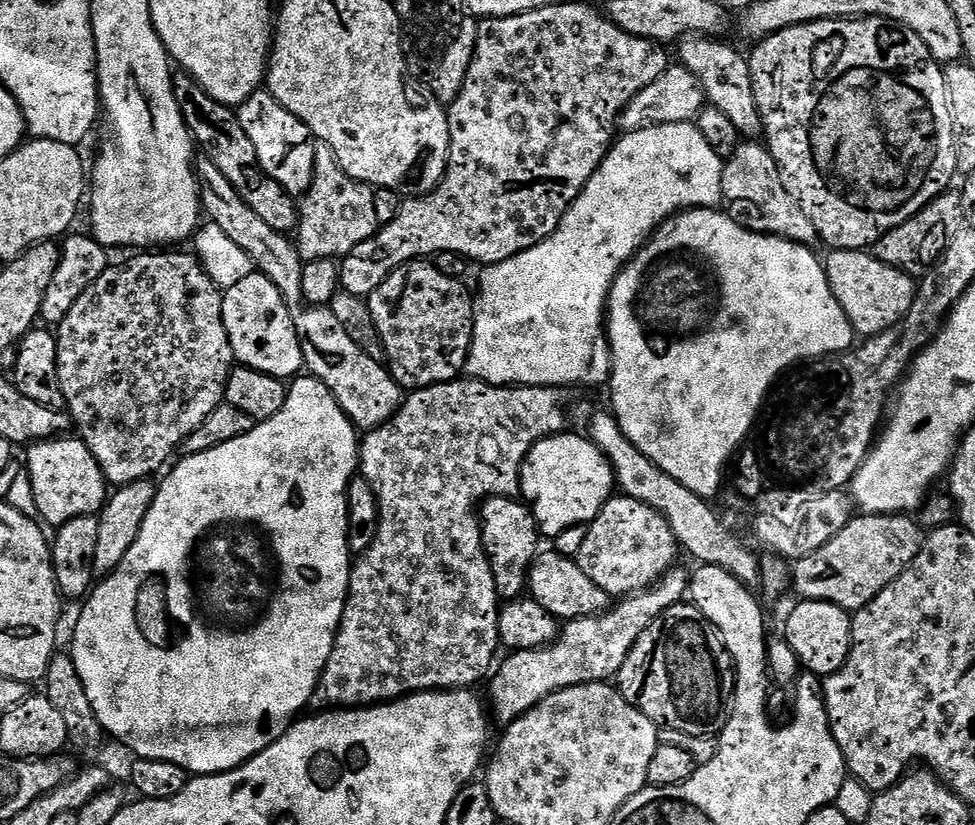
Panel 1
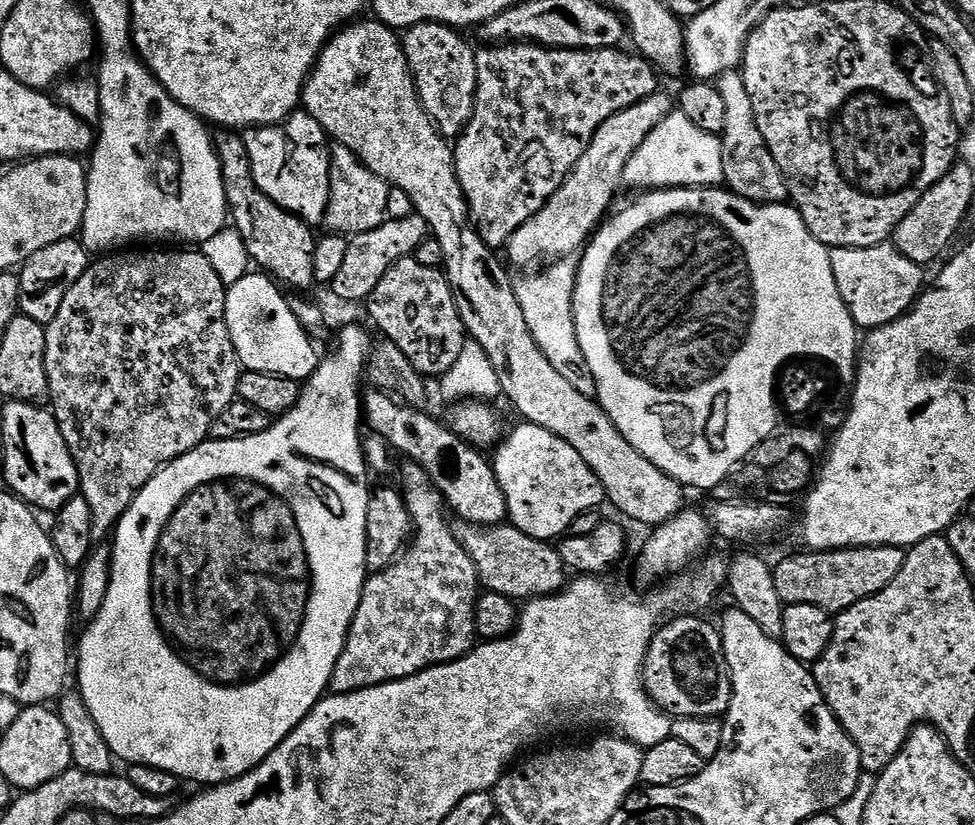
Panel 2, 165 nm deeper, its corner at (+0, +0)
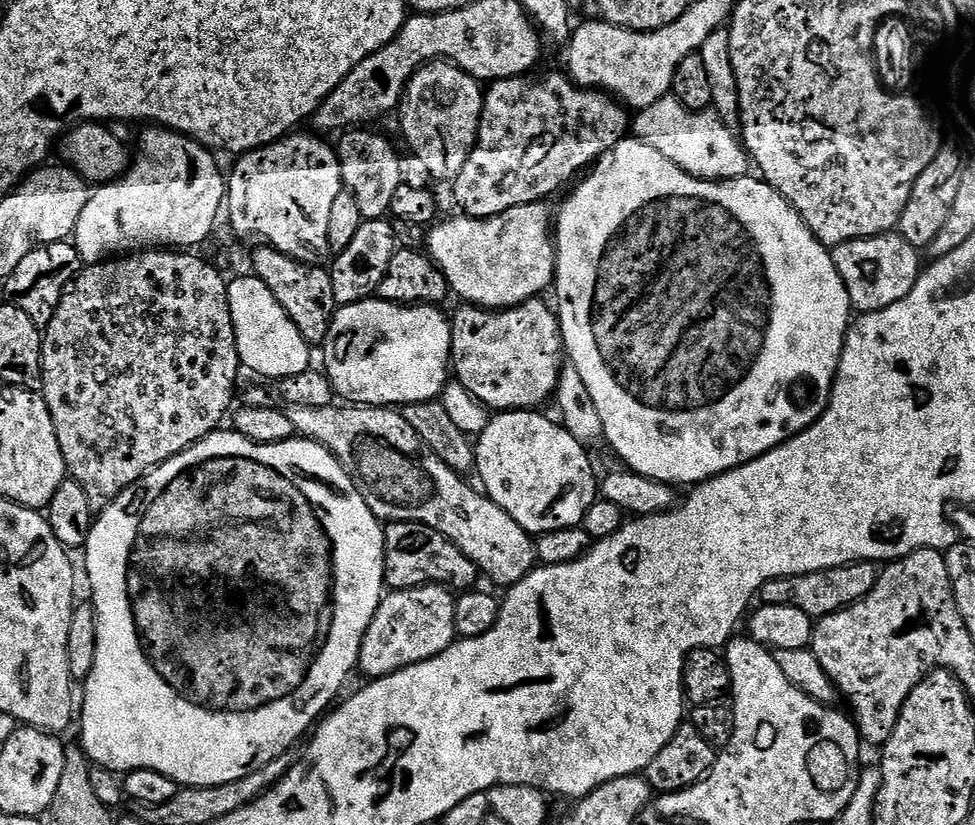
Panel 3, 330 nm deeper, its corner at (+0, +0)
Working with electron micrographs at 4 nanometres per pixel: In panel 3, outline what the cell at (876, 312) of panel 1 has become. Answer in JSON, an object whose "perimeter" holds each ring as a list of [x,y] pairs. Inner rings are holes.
{"perimeter":[[[898,234],[868,236],[864,240],[851,240],[831,249],[832,261],[848,291],[848,297],[857,313],[881,312],[894,302],[902,302],[914,290],[921,274],[921,253]]]}

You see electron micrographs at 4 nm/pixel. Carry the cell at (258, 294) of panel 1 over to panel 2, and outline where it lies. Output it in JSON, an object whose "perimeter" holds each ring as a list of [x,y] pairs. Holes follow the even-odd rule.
{"perimeter":[[[255,274],[243,276],[238,282],[234,282],[228,288],[228,329],[230,330],[230,338],[234,342],[241,365],[243,365],[247,371],[265,372],[266,374],[274,374],[275,376],[288,376],[292,380],[299,380],[301,382],[306,381],[300,394],[300,400],[285,416],[279,417],[279,419],[273,422],[262,434],[243,436],[237,440],[214,440],[209,438],[205,440],[204,443],[198,445],[194,450],[190,450],[182,458],[178,458],[172,464],[167,464],[157,476],[150,478],[150,482],[146,482],[146,486],[133,498],[132,505],[128,507],[126,514],[120,519],[119,524],[117,524],[114,529],[114,540],[116,536],[116,544],[113,543],[111,545],[112,581],[109,584],[109,593],[106,594],[106,602],[102,602],[102,610],[90,621],[87,627],[85,627],[88,629],[85,630],[84,637],[80,640],[80,685],[78,685],[78,691],[80,697],[86,702],[90,714],[94,714],[94,722],[98,722],[98,730],[102,730],[102,738],[106,738],[113,757],[120,759],[121,756],[122,759],[128,760],[127,763],[129,765],[145,764],[146,766],[154,766],[158,770],[166,770],[170,774],[179,776],[181,781],[188,782],[188,780],[193,780],[194,783],[200,784],[196,786],[227,784],[228,781],[236,780],[239,776],[244,776],[250,770],[254,770],[304,721],[310,714],[310,710],[314,710],[316,703],[324,699],[332,683],[334,670],[338,666],[338,658],[342,654],[342,650],[348,641],[348,631],[354,622],[354,614],[358,610],[358,602],[364,593],[364,581],[369,575],[367,565],[368,538],[366,536],[366,510],[368,509],[368,498],[370,495],[370,488],[367,488],[370,469],[367,460],[364,458],[364,445],[359,428],[360,424],[362,428],[362,391],[360,392],[360,379],[363,381],[366,376],[368,359],[374,347],[373,337],[368,337],[367,330],[359,328],[356,324],[346,325],[340,332],[340,341],[336,344],[336,353],[334,353],[333,356],[326,357],[320,364],[320,372],[316,372],[316,348],[312,345],[313,337],[298,322],[289,297],[286,298],[283,296],[285,293],[281,291],[277,281],[273,280],[271,276],[267,274],[256,275],[260,276],[255,276]]]}

